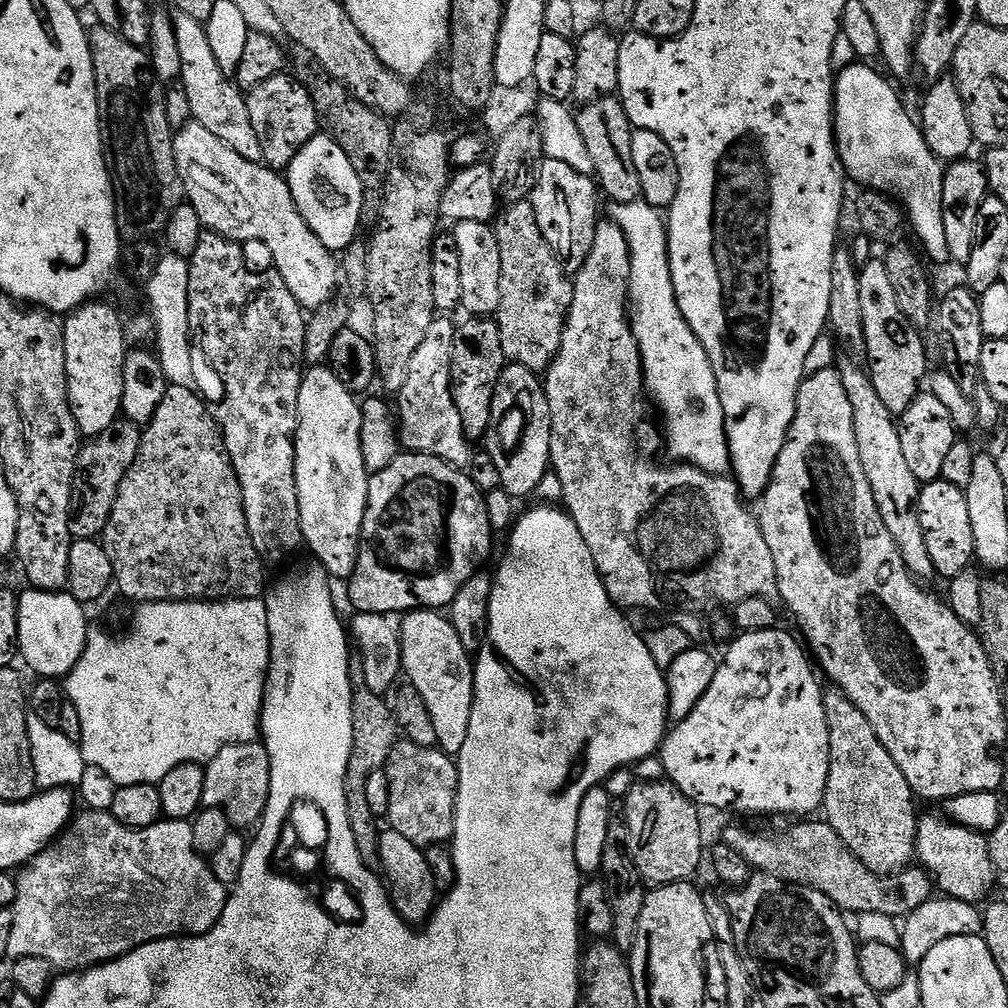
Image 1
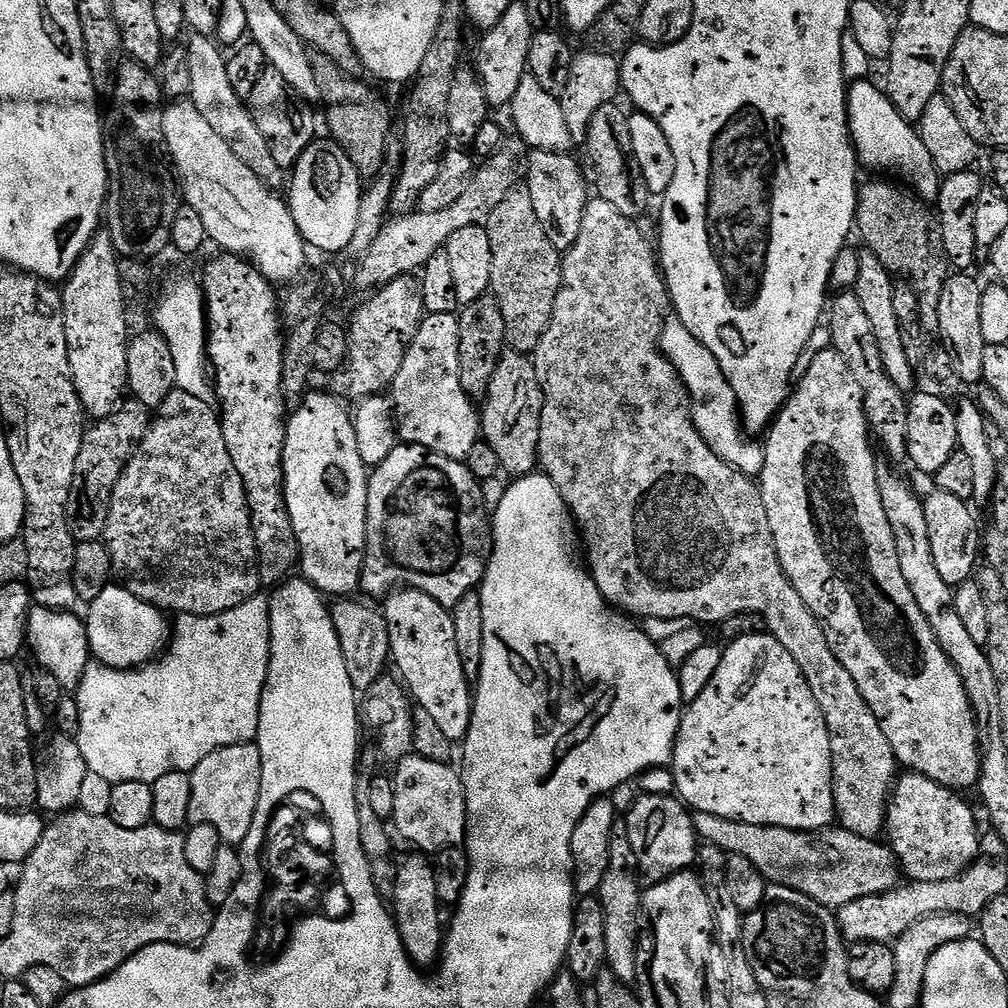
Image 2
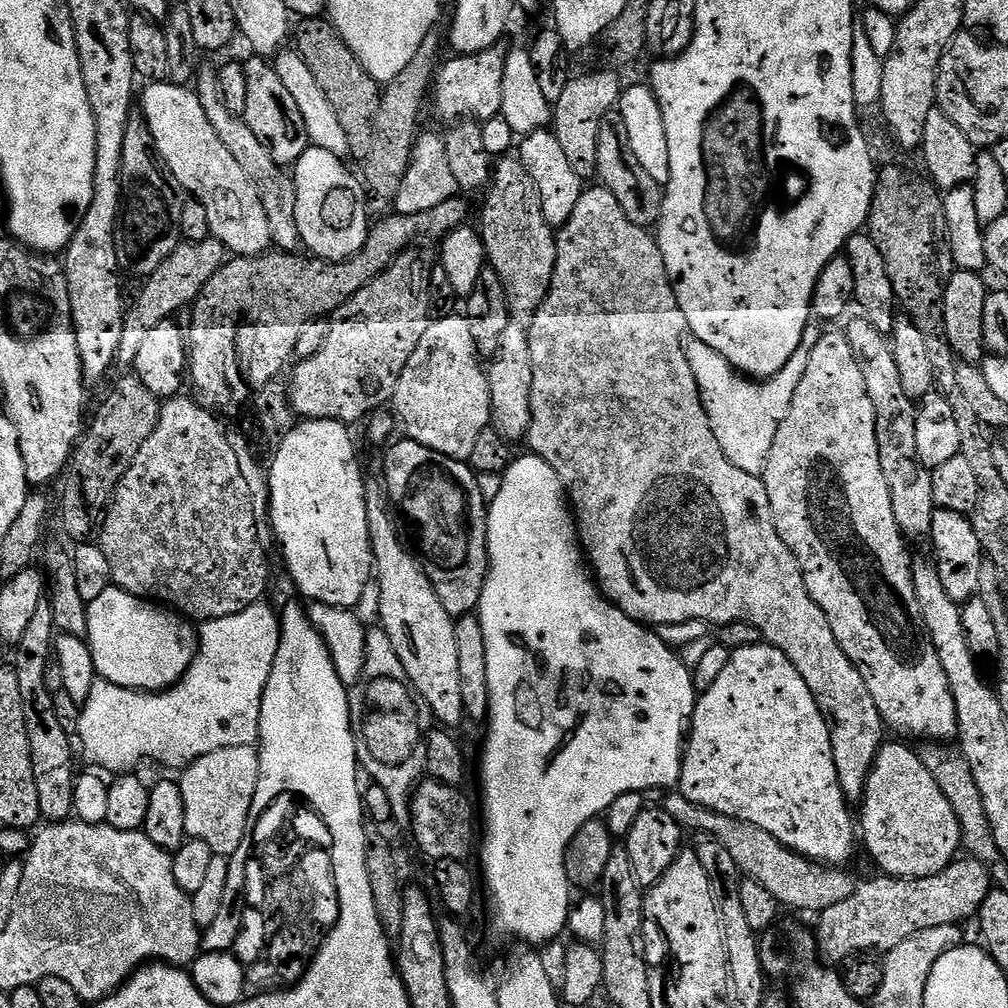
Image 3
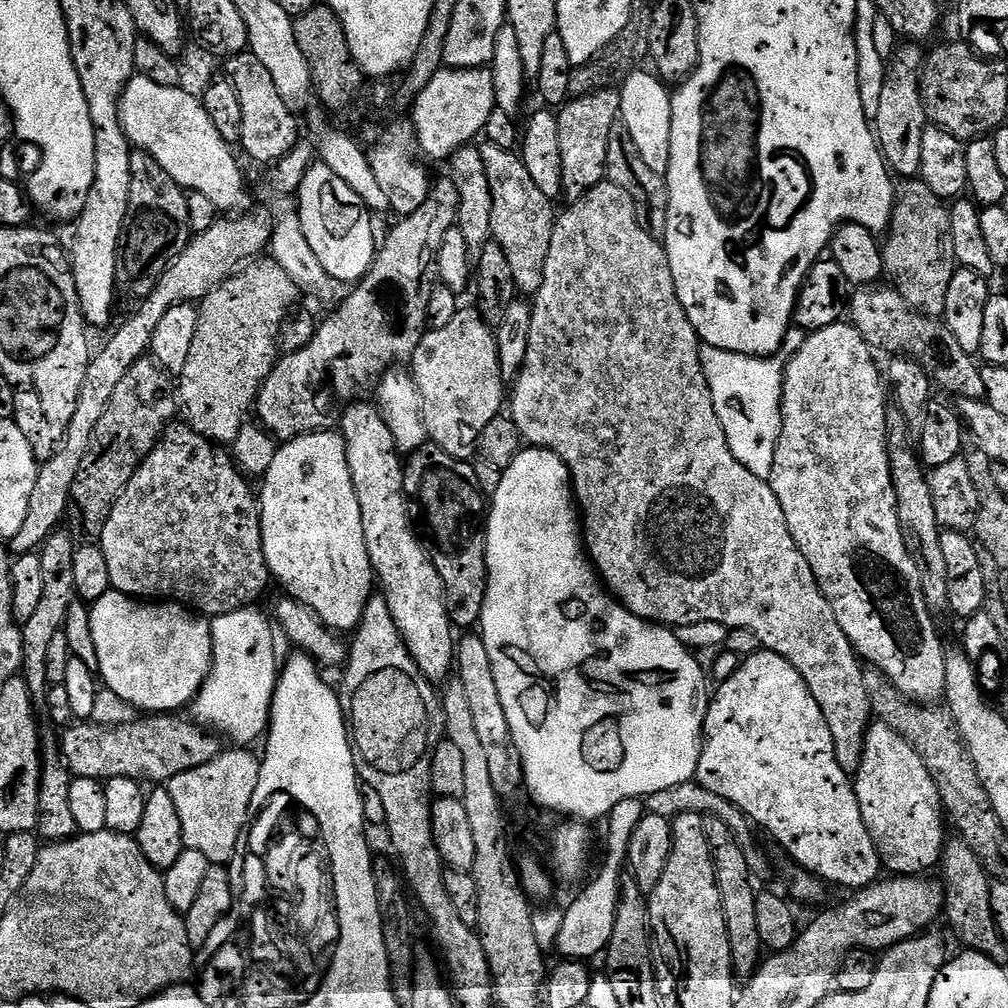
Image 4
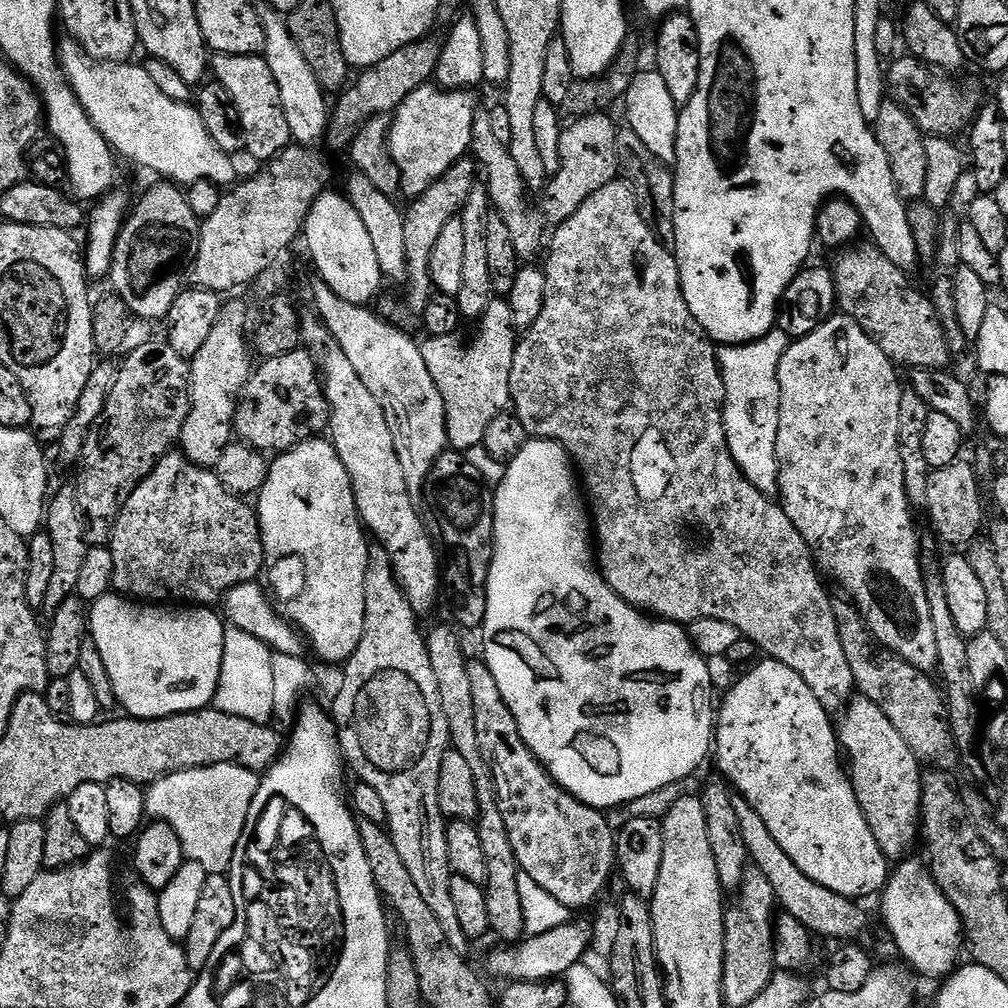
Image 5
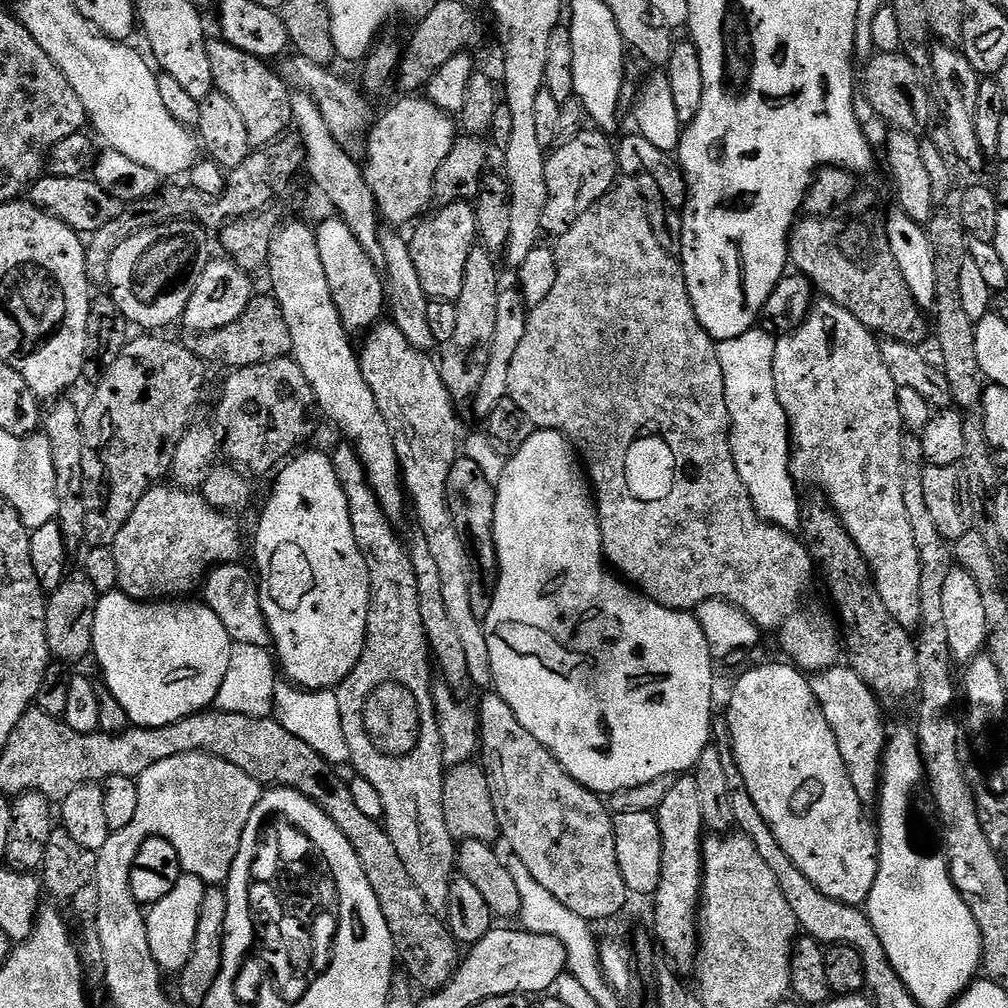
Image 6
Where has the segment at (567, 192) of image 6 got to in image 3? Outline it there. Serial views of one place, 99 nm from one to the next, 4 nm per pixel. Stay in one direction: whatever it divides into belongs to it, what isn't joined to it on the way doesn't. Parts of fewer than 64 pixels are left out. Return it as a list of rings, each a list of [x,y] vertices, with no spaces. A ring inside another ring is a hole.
[[[585,71],[580,75],[584,76],[573,75],[566,90],[562,90],[562,98],[558,98],[552,110],[550,128],[556,133],[558,146],[562,146],[574,174],[578,174],[580,181],[588,182],[596,176],[598,166],[598,130],[606,114],[619,105],[622,83],[619,80],[621,77],[614,72]]]

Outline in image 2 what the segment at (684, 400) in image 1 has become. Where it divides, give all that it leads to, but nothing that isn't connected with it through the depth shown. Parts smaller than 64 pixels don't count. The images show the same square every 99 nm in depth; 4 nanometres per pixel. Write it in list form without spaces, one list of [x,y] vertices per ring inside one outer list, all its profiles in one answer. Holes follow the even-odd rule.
[[[675,318],[664,321],[664,329],[660,335],[660,349],[664,351],[665,358],[672,363],[680,381],[686,386],[688,397],[692,399],[692,420],[696,423],[696,429],[700,431],[704,441],[710,446],[710,450],[714,450],[714,454],[718,454],[718,458],[722,458],[722,462],[726,462],[731,468],[736,468],[742,474],[753,478],[759,477],[760,471],[764,469],[764,449],[759,443],[756,445],[752,441],[755,439],[746,435],[742,427],[740,406],[736,403],[736,395],[726,374],[722,374],[714,354],[710,354],[710,350],[706,350],[706,346],[702,346],[702,342],[698,342],[698,338],[690,334],[690,330],[686,330],[684,323]]]

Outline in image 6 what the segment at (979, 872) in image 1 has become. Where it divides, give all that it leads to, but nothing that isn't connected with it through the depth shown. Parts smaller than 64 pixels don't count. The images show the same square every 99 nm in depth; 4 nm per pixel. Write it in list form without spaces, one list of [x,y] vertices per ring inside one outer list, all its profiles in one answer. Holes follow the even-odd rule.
[[[837,666],[811,677],[814,698],[822,710],[824,720],[830,722],[838,742],[840,760],[846,762],[850,782],[858,790],[858,798],[866,806],[877,803],[882,775],[884,749],[888,747],[889,729],[884,729],[884,712],[881,701],[861,676],[850,666]]]

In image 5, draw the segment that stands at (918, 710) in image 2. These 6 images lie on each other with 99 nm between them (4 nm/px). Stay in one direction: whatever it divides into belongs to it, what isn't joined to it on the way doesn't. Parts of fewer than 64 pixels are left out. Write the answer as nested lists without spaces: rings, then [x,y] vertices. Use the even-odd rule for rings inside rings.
[[[833,314],[818,330],[793,339],[789,343],[786,354],[782,354],[782,362],[778,366],[778,386],[780,387],[780,417],[778,418],[778,438],[776,439],[776,457],[780,467],[780,486],[778,503],[794,522],[798,534],[808,543],[814,553],[817,569],[821,573],[833,576],[844,587],[843,595],[856,605],[862,614],[864,624],[882,648],[898,654],[906,662],[910,662],[919,672],[931,673],[938,662],[938,645],[934,639],[934,622],[930,618],[930,602],[926,602],[926,586],[924,571],[920,569],[921,541],[916,541],[916,524],[912,521],[913,509],[908,503],[908,495],[904,489],[902,474],[902,454],[898,454],[898,402],[902,385],[896,377],[897,365],[892,363],[882,350],[854,322],[843,314]]]

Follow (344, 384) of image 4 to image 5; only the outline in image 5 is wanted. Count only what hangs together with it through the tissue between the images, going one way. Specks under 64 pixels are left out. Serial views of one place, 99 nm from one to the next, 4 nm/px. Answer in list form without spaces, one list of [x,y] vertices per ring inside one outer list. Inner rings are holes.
[[[465,158],[454,162],[454,166],[450,166],[450,170],[446,170],[446,174],[442,174],[442,178],[438,178],[434,182],[434,186],[430,186],[430,190],[426,190],[409,203],[412,205],[406,208],[404,212],[404,225],[406,226],[406,262],[408,263],[406,285],[408,284],[409,309],[404,308],[404,304],[400,300],[381,299],[379,301],[379,304],[381,304],[378,304],[378,311],[390,323],[397,326],[403,325],[405,323],[403,320],[410,319],[412,312],[416,315],[416,318],[423,317],[429,297],[434,292],[432,279],[430,278],[430,270],[428,269],[430,254],[434,250],[434,242],[438,242],[438,238],[442,234],[446,222],[450,222],[459,217],[460,211],[464,209],[466,198],[470,198],[470,190],[477,183],[478,165],[475,159]],[[297,350],[264,360],[246,382],[236,401],[234,432],[249,448],[261,454],[289,452],[303,440],[321,435],[329,427],[330,409],[324,397],[320,369],[311,351]]]

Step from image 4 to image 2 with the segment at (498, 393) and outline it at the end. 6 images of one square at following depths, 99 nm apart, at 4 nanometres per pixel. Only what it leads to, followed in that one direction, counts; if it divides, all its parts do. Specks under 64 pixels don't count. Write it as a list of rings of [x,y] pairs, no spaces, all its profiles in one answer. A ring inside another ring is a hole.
[[[427,313],[416,336],[408,343],[402,366],[390,385],[392,409],[396,411],[396,430],[399,439],[406,444],[422,446],[434,454],[442,454],[451,460],[467,461],[470,450],[481,443],[481,413],[473,399],[462,388],[459,378],[459,322],[457,313]]]

